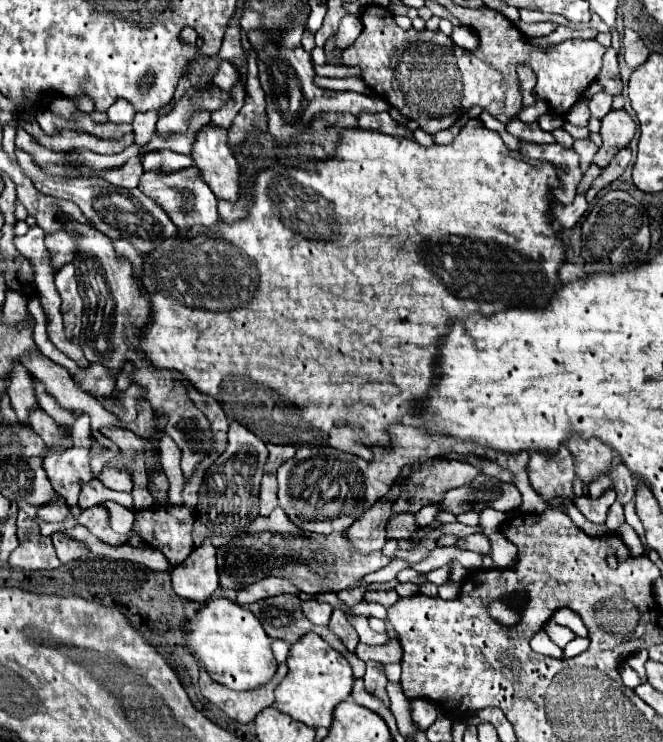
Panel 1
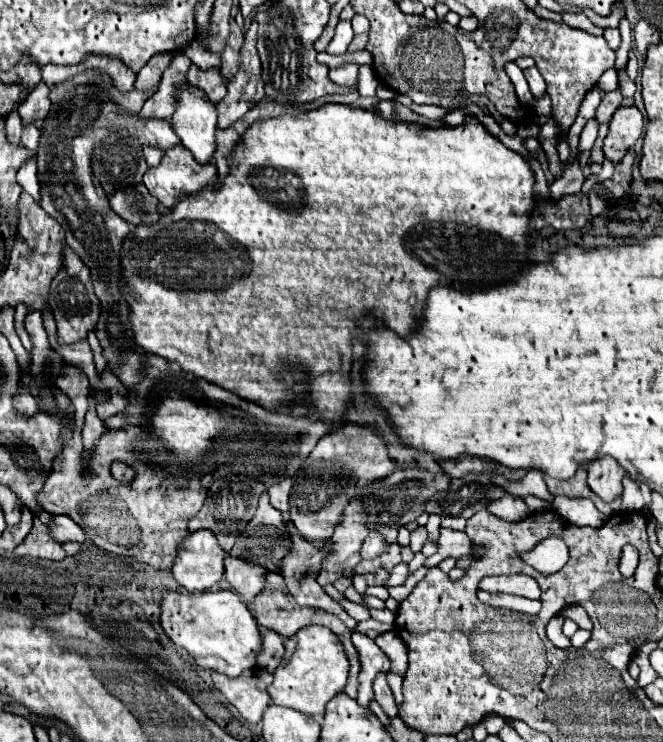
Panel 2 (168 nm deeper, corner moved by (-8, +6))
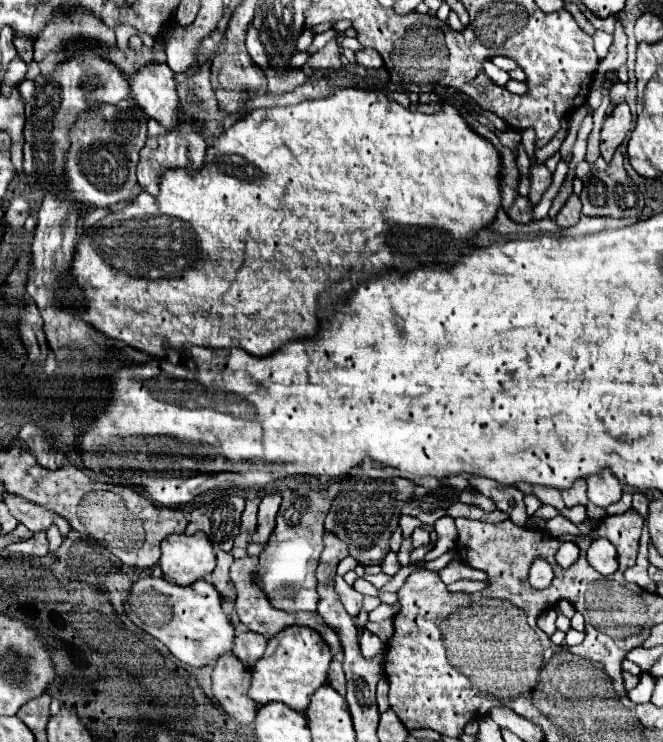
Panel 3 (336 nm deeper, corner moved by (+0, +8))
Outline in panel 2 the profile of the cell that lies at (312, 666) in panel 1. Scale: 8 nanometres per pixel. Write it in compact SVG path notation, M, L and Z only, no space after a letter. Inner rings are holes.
M310 625L296 633L296 649L290 657L282 661L282 665L274 671L274 681L268 685L268 693L274 705L292 707L304 715L324 717L324 709L328 699L340 693L346 685L350 663L346 659L344 647L338 637L320 625Z

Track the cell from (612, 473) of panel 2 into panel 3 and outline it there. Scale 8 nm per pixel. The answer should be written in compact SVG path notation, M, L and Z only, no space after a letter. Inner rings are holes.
M600 471L600 475L590 475L586 483L588 483L588 499L598 507L608 507L622 495L622 485L612 475L612 471Z

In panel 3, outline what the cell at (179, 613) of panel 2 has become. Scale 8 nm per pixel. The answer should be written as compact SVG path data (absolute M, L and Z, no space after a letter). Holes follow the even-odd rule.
M144 577L134 583L126 603L128 617L146 633L162 641L174 657L192 667L214 663L220 655L234 647L234 625L222 609L222 597L206 579L198 579L188 587L168 583L164 579Z

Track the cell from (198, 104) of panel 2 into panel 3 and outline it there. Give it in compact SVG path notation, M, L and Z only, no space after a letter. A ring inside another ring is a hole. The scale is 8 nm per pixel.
M150 63L146 69L128 79L130 89L138 105L148 113L148 117L156 119L168 131L186 123L186 119L178 111L178 91L174 81L174 71L164 63Z

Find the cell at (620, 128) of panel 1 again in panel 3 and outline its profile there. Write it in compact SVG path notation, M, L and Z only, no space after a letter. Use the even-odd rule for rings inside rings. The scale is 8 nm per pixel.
M628 103L616 105L614 111L606 115L602 125L602 137L600 137L600 151L606 161L612 161L614 151L620 147L620 143L630 131L630 123L632 123L632 115Z

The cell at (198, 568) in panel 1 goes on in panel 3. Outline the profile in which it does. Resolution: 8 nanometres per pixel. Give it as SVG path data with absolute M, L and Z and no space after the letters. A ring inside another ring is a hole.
M196 531L194 535L170 535L162 543L160 567L164 577L172 583L190 585L214 571L214 547L202 531Z

